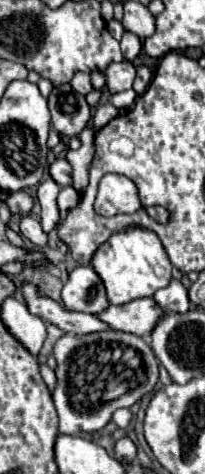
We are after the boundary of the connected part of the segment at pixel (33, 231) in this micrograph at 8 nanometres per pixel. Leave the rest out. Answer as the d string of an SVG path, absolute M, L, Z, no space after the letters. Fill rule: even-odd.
M24 214L24 216L20 218L20 232L22 232L22 236L28 238L34 246L40 246L40 248L42 248L42 246L48 244L48 236L42 232L40 222L34 220L34 218L28 216L28 214Z

